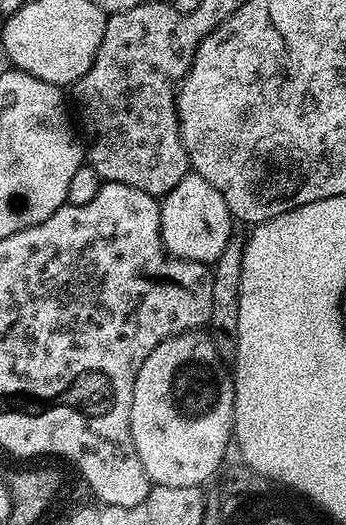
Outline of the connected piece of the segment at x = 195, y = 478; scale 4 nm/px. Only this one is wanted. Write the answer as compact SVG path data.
M209 333L174 334L140 364L132 392L130 427L140 464L155 486L202 486L223 469L226 449L231 449L234 436L234 380Z

